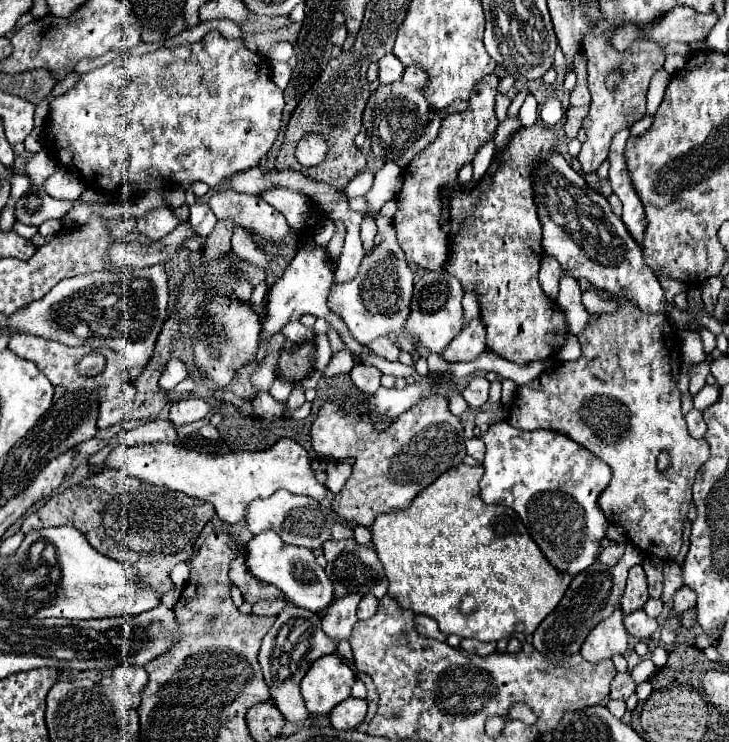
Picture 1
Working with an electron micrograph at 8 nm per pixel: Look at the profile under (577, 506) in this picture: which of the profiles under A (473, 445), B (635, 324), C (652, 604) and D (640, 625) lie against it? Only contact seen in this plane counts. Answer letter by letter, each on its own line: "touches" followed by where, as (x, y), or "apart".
A: touches (484, 450)
B: touches (580, 445)
C: apart
D: apart

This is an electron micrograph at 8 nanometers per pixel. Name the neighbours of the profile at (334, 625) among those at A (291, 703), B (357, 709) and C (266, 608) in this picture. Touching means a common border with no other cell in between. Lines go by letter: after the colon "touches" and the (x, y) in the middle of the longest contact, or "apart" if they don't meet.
A: touches (326, 633)
B: apart
C: apart

